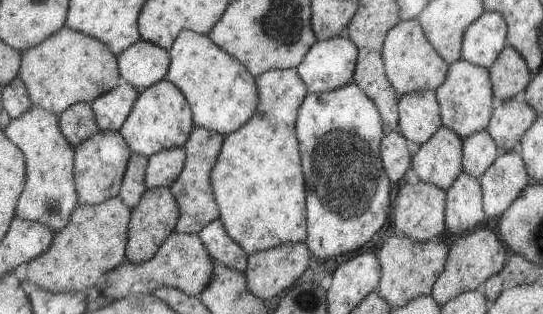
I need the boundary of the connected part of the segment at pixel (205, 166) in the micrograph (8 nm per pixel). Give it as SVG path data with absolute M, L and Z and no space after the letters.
M193 126L193 131L189 134L189 139L184 145L184 169L169 187L169 190L173 192L173 198L177 200L177 206L180 208L180 217L177 219L174 231L183 234L197 234L207 223L218 218L218 208L213 198L209 175L222 142L223 136L218 132Z

